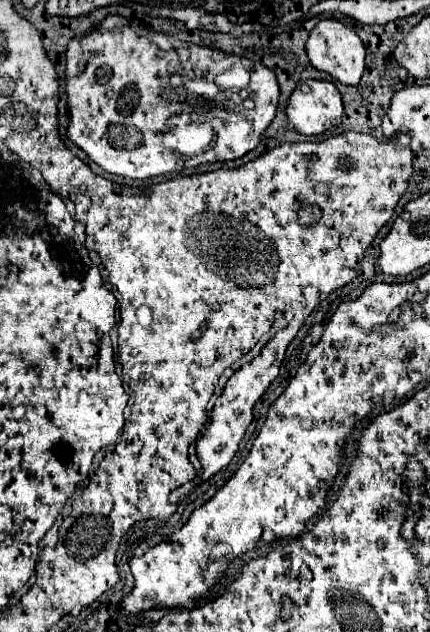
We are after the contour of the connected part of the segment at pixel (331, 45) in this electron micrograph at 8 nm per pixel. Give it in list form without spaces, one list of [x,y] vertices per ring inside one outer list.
[[[321,20],[309,34],[307,44],[305,44],[307,58],[315,70],[331,74],[335,80],[341,84],[355,86],[359,84],[363,70],[365,70],[365,46],[361,38],[355,34],[353,28],[345,26],[339,20]]]

